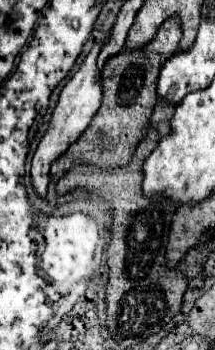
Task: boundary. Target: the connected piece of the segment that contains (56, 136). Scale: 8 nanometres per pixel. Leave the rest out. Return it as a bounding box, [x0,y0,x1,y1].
[31,41,103,197]

